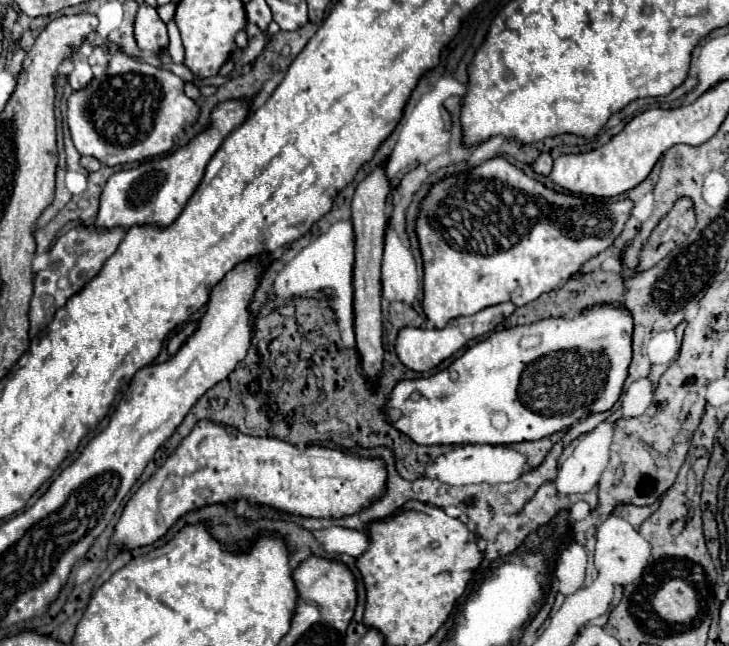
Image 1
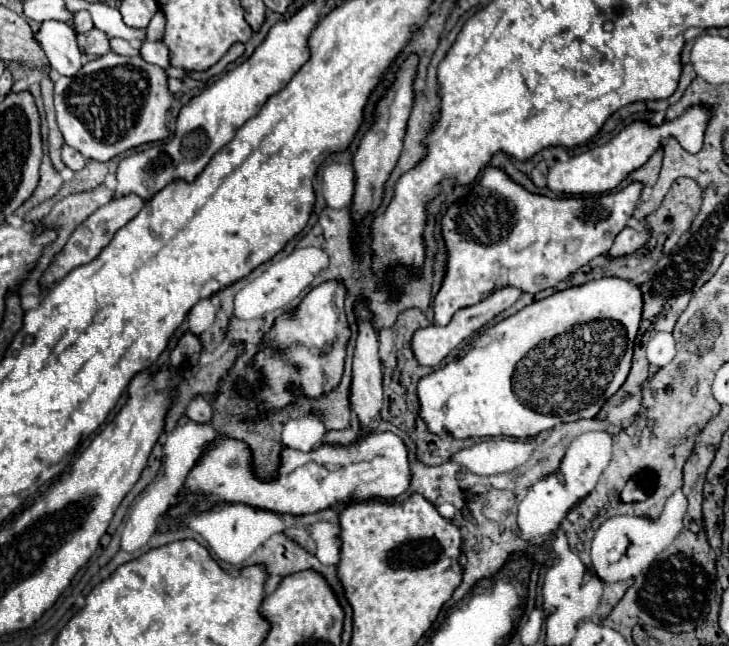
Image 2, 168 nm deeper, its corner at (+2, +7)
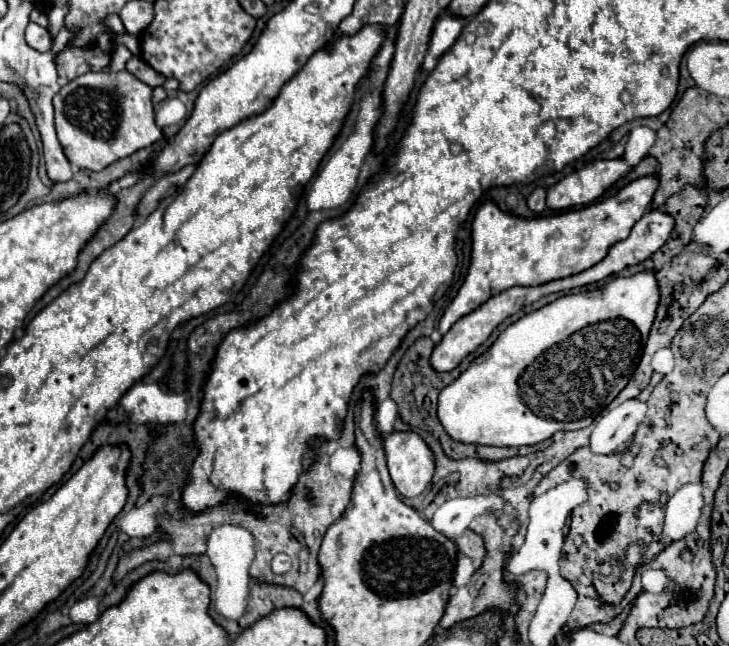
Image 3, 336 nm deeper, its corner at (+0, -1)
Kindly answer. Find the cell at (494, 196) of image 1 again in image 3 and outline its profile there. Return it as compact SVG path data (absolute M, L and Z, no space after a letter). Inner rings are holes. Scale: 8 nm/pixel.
M643 176L637 178L629 184L625 184L617 194L603 198L599 202L593 202L589 206L583 208L575 208L569 212L561 212L561 214L553 214L553 216L539 216L533 220L525 220L519 216L511 216L501 212L493 202L485 202L475 218L473 218L473 260L471 260L471 270L463 282L463 286L459 288L457 296L453 298L453 302L447 306L445 314L439 320L439 332L445 334L459 318L463 318L465 314L473 312L475 308L479 308L483 302L487 302L491 296L513 288L513 286L539 286L557 278L567 278L573 274L579 274L591 266L595 266L597 262L601 262L609 248L621 240L625 240L633 228L633 224L647 212L647 208L651 206L653 194L659 186L659 178L653 176Z

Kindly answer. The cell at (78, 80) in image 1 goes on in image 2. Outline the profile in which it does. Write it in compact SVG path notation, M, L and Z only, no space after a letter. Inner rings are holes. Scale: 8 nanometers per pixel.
M43 22L37 40L45 50L51 66L61 76L75 76L83 66L83 56L77 48L75 32L63 22Z

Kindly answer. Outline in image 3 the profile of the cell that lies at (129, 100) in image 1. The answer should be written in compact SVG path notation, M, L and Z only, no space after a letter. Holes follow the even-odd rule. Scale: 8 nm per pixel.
M127 70L87 72L67 82L53 98L59 144L75 168L103 170L129 154L151 146L163 134L155 124L151 88Z

